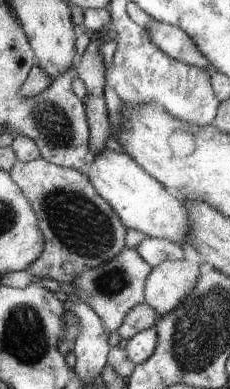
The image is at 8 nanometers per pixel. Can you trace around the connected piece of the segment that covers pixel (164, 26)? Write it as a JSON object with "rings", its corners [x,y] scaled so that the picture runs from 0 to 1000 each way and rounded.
{"rings":[[[665,49],[630,77],[648,85],[652,103],[761,154],[800,157],[870,177],[926,177],[926,167],[883,144],[839,98],[791,72]]]}

